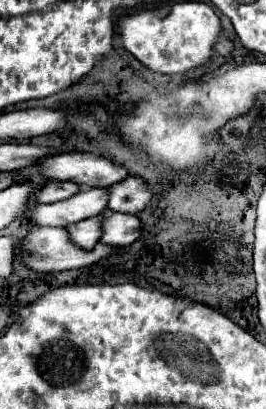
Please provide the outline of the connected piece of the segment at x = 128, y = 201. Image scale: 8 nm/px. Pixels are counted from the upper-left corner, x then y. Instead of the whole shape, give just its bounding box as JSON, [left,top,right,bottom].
[108,175,152,213]

